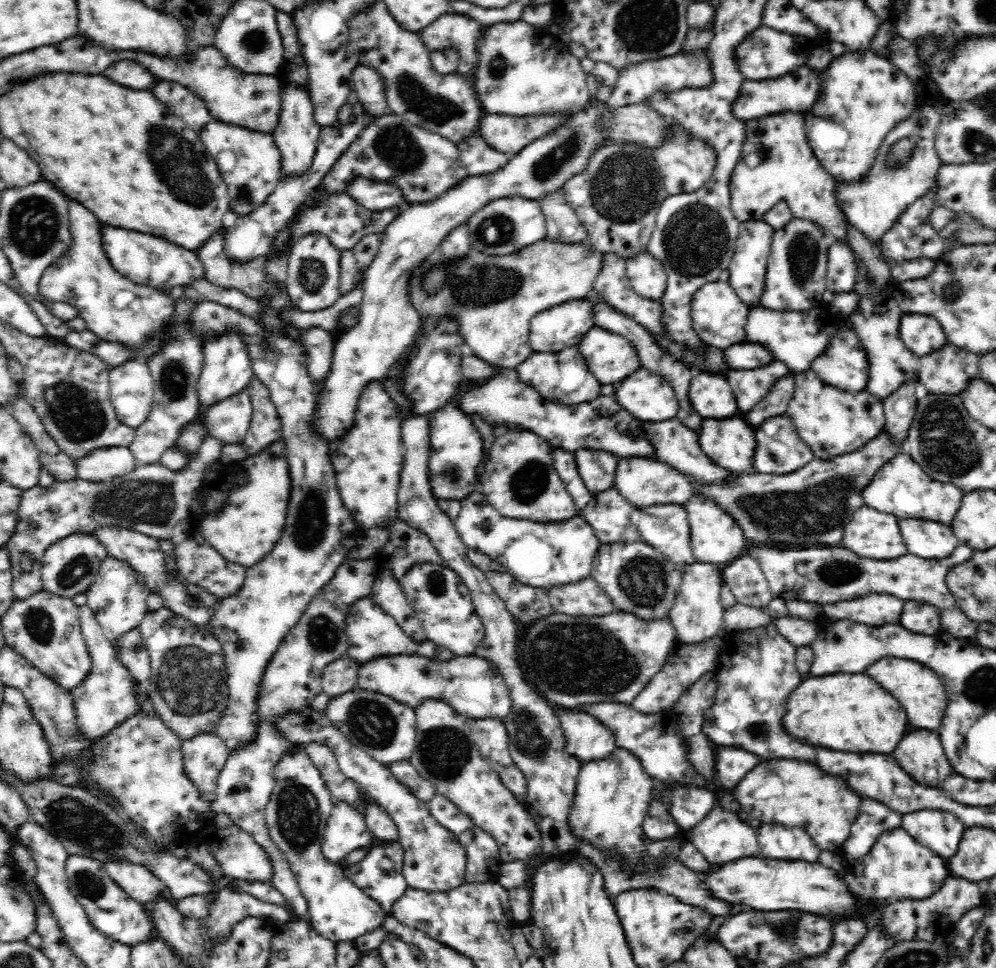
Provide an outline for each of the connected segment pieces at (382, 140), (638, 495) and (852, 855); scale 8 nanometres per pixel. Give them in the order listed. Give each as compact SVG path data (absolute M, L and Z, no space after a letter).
M392 112L374 119L374 122L364 129L359 137L349 144L346 152L343 152L342 156L334 162L334 166L322 178L322 184L316 190L312 190L308 194L308 198L296 208L290 222L272 240L272 248L268 250L267 257L284 253L290 247L296 238L293 236L293 230L299 223L302 211L321 205L323 200L330 195L348 193L348 183L358 177L364 177L371 181L398 183L409 204L436 200L444 192L468 177L468 171L460 162L460 154L456 148L457 144L446 137L414 126L404 120L402 116Z
M622 457L618 462L613 486L628 503L637 507L665 504L684 505L695 495L690 477L653 458Z
M862 799L861 809L851 828L851 834L837 850L852 868L870 851L885 832L902 826L902 818L888 806L876 800Z

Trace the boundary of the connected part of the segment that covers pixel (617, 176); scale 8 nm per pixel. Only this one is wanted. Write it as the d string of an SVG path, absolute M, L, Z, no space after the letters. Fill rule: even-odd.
M612 143L604 145L589 160L584 172L564 183L565 201L588 233L588 244L598 253L613 252L622 258L630 258L638 252L647 252L647 244L656 228L656 217L662 201L668 196L663 176L655 163L653 151L636 143Z

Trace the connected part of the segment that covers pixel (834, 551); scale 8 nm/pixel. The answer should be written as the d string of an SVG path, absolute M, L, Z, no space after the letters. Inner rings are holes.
M776 545L747 546L745 554L757 560L773 596L784 601L802 601L828 605L840 601L853 600L858 596L878 592L894 594L900 600L922 600L938 608L940 631L947 632L956 639L962 639L974 647L980 646L976 639L978 623L970 620L955 604L954 596L944 584L946 572L956 564L970 560L976 552L968 545L958 545L945 559L924 560L913 554L905 554L896 560L874 560L860 557L843 546L820 546L796 549Z

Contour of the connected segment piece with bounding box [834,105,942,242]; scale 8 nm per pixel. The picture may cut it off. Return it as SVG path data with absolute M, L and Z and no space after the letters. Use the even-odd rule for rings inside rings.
M920 105L909 118L886 134L876 158L866 176L854 182L834 180L836 203L847 222L854 225L871 241L876 241L896 220L906 207L922 198L934 186L941 160L935 151L935 136L939 128L940 113L934 107Z

